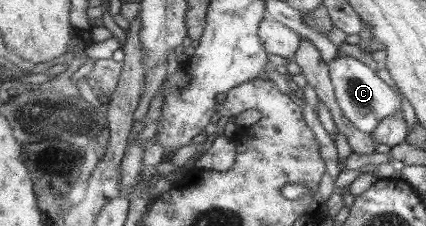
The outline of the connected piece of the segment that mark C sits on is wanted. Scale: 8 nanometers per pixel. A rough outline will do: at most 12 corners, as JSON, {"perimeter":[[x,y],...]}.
{"perimeter":[[344,55],[328,63],[343,116],[371,134],[401,96]]}

